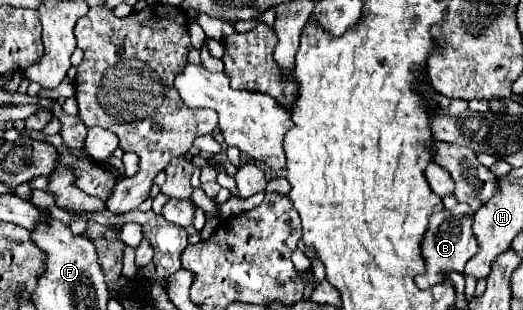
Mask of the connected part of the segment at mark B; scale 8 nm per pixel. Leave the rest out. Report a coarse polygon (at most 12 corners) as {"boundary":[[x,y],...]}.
{"boundary":[[473,209],[433,213],[421,241],[419,289],[463,273],[477,251]]}

